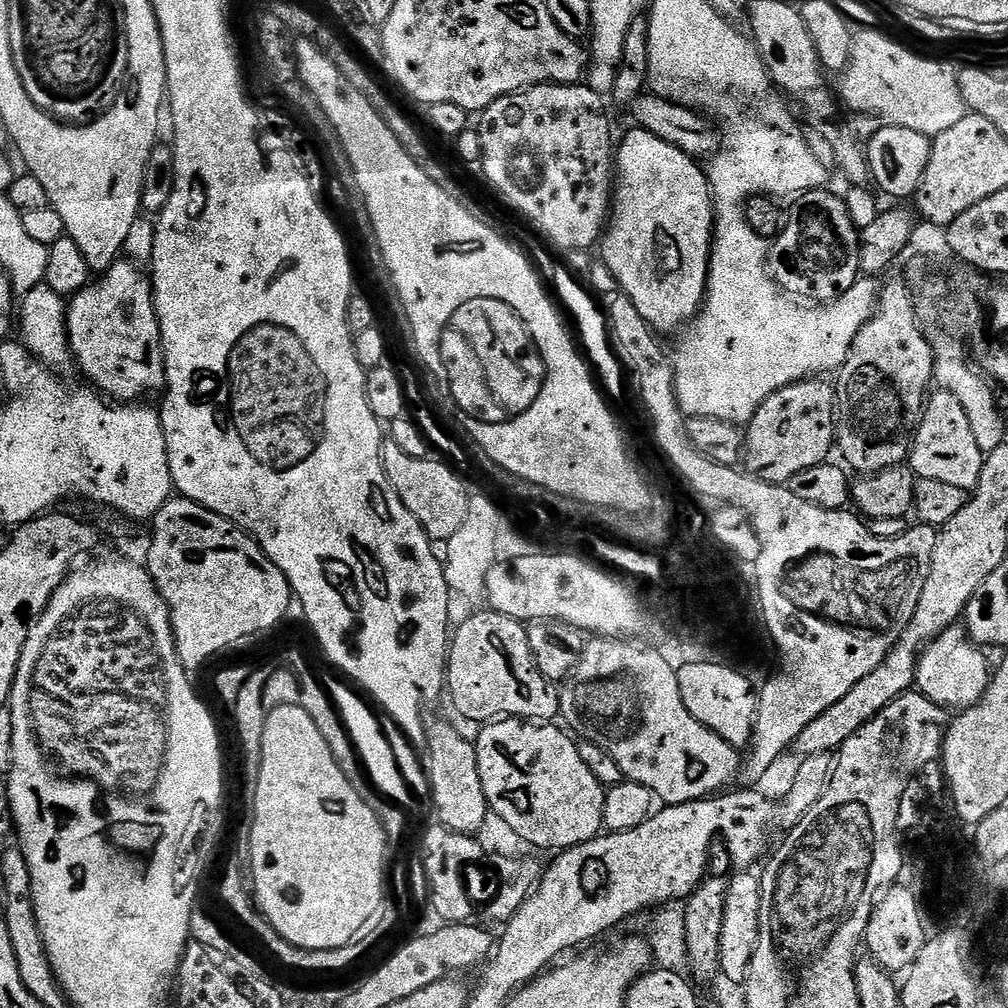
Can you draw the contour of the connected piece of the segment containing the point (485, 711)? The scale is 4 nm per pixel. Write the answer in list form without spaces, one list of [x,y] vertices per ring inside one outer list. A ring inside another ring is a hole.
[[[483,610],[469,620],[455,625],[450,636],[446,692],[452,695],[452,704],[460,716],[479,722],[495,722],[501,718],[515,718],[529,722],[552,722],[560,716],[560,694],[553,681],[538,670],[534,654],[530,654],[527,627],[521,621],[503,616],[501,612]]]

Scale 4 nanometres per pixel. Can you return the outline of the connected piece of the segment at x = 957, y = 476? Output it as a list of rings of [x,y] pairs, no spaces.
[[[936,390],[927,397],[924,413],[920,416],[920,425],[912,442],[910,467],[919,478],[938,478],[938,482],[950,482],[965,490],[975,489],[982,474],[985,453],[970,430],[970,418],[962,410],[962,402],[954,394]]]

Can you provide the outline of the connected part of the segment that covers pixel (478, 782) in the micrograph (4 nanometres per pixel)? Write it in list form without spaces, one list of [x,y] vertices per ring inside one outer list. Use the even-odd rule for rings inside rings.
[[[429,719],[426,724],[426,749],[428,748],[428,784],[432,787],[432,804],[443,827],[467,836],[476,834],[486,820],[490,809],[482,778],[478,774],[476,745],[452,724],[444,720]]]

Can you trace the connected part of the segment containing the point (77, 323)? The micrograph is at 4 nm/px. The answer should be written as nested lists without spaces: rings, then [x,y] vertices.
[[[121,258],[117,260],[114,266],[110,266],[110,270],[103,273],[95,282],[88,285],[87,288],[76,293],[67,301],[67,327],[68,327],[68,342],[69,350],[71,352],[71,359],[74,364],[84,371],[84,376],[88,380],[93,380],[102,391],[108,396],[113,396],[113,401],[116,402],[140,402],[148,396],[151,392],[157,392],[157,394],[165,391],[166,385],[164,382],[164,347],[162,346],[162,334],[160,333],[160,323],[158,322],[158,314],[156,313],[156,307],[154,306],[154,294],[152,293],[152,281],[149,273],[145,271],[139,264],[133,264],[131,260],[127,258]]]

